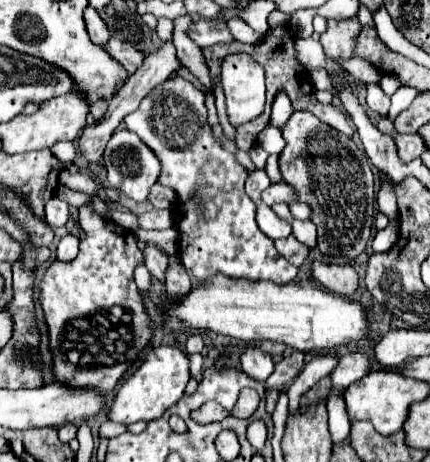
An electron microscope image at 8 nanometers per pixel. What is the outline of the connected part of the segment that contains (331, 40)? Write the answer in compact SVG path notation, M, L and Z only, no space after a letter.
M347 18L347 20L327 20L327 30L321 34L321 46L329 60L339 58L353 58L353 34L361 30L359 20Z

